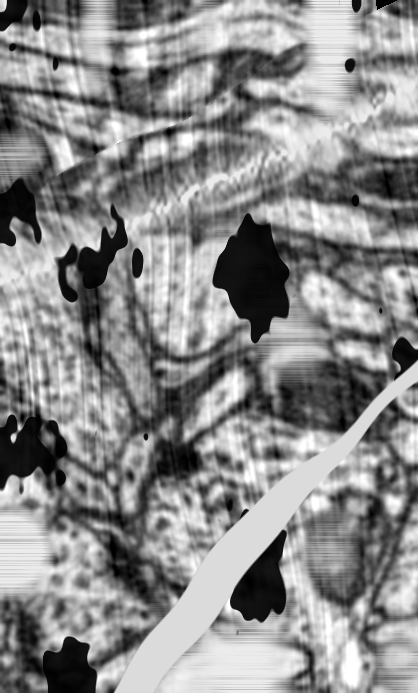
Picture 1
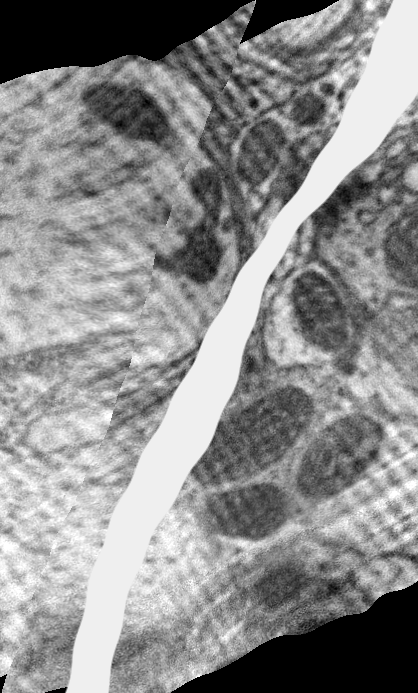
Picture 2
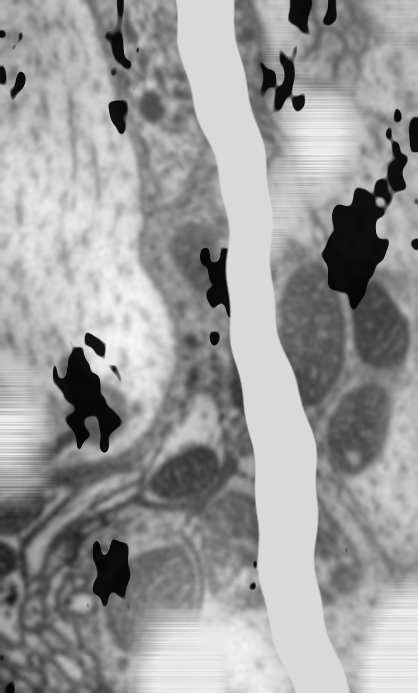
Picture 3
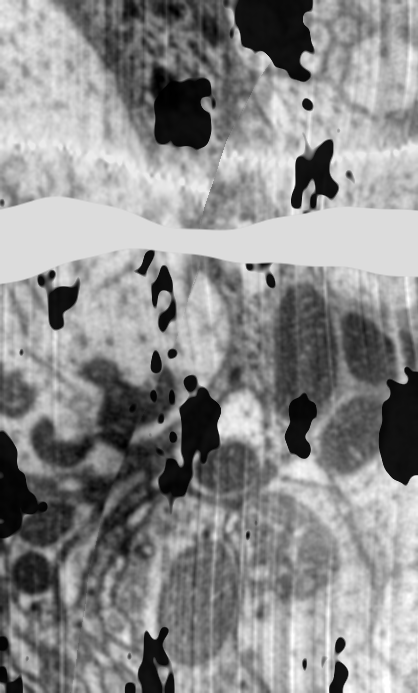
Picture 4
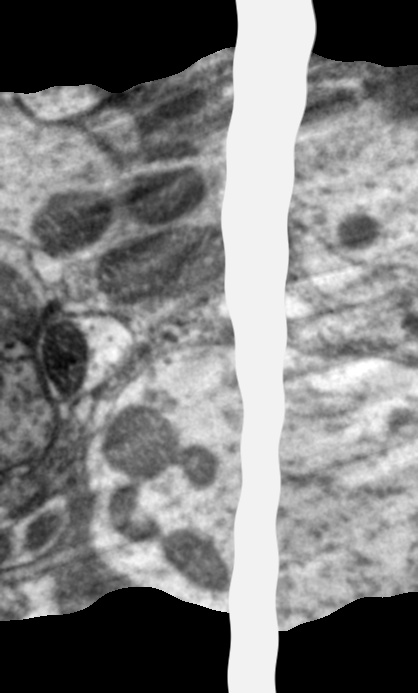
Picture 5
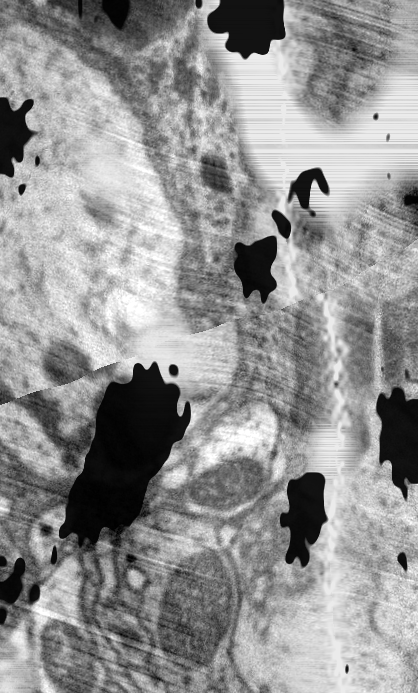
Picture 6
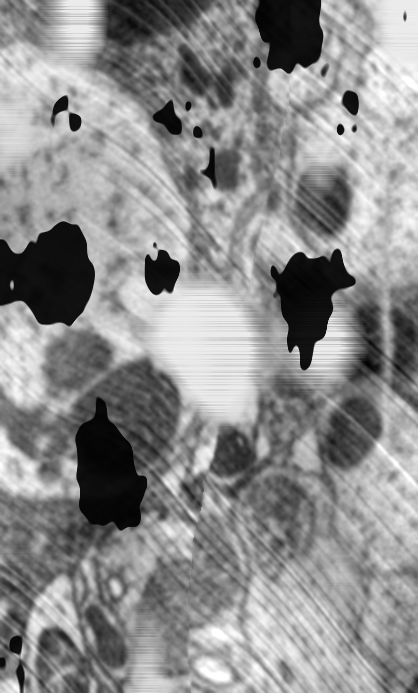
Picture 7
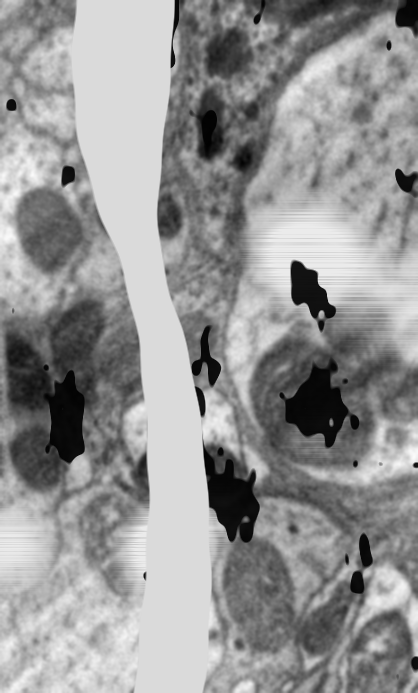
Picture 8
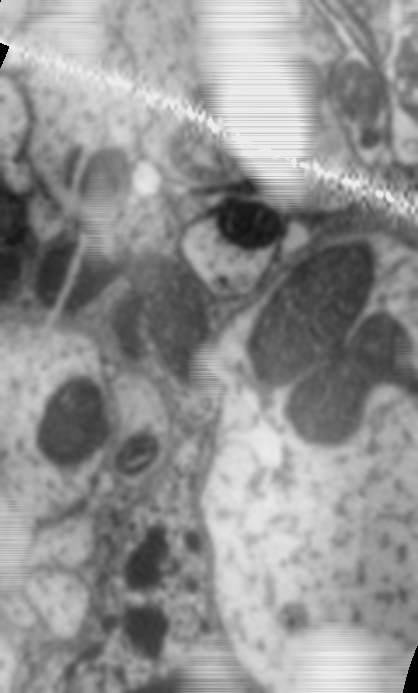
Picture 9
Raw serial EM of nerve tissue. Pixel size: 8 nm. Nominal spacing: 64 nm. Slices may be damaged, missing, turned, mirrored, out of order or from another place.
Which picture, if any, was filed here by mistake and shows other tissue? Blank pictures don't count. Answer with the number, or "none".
1

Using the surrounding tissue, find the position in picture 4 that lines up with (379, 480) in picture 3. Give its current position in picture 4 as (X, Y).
(369, 474)

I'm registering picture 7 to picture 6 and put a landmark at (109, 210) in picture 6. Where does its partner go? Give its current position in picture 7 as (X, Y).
(122, 198)

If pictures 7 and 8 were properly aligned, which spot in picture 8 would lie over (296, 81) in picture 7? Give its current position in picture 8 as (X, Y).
(65, 101)

